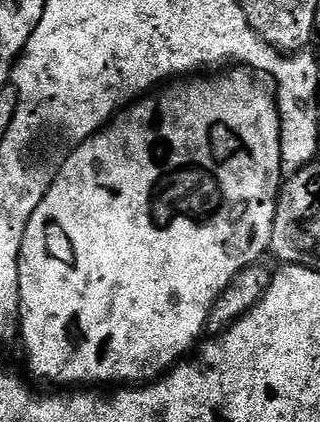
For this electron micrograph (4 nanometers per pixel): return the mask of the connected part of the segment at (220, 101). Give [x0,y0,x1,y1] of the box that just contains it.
[19,66,285,386]

